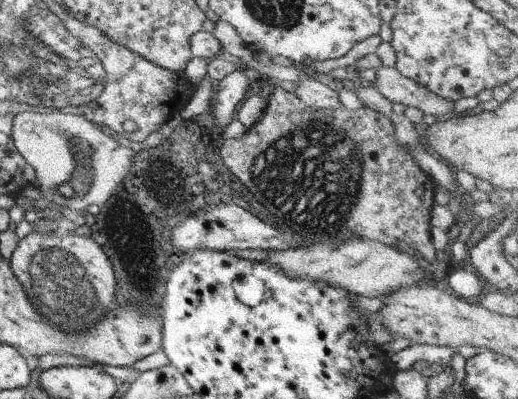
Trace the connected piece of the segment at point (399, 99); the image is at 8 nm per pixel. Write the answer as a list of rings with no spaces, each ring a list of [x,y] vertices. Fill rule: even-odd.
[[[394,66],[375,69],[373,88],[391,103],[420,109],[424,114],[431,114],[437,119],[450,116],[453,108],[453,102],[439,98],[437,94],[399,74]]]

